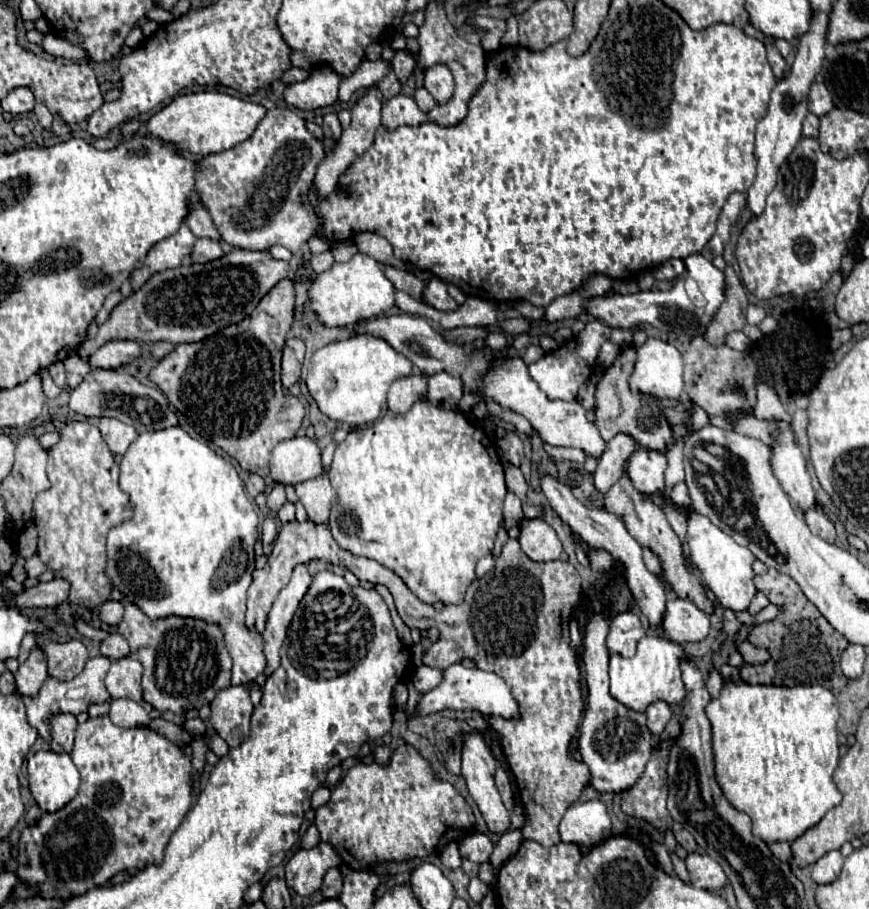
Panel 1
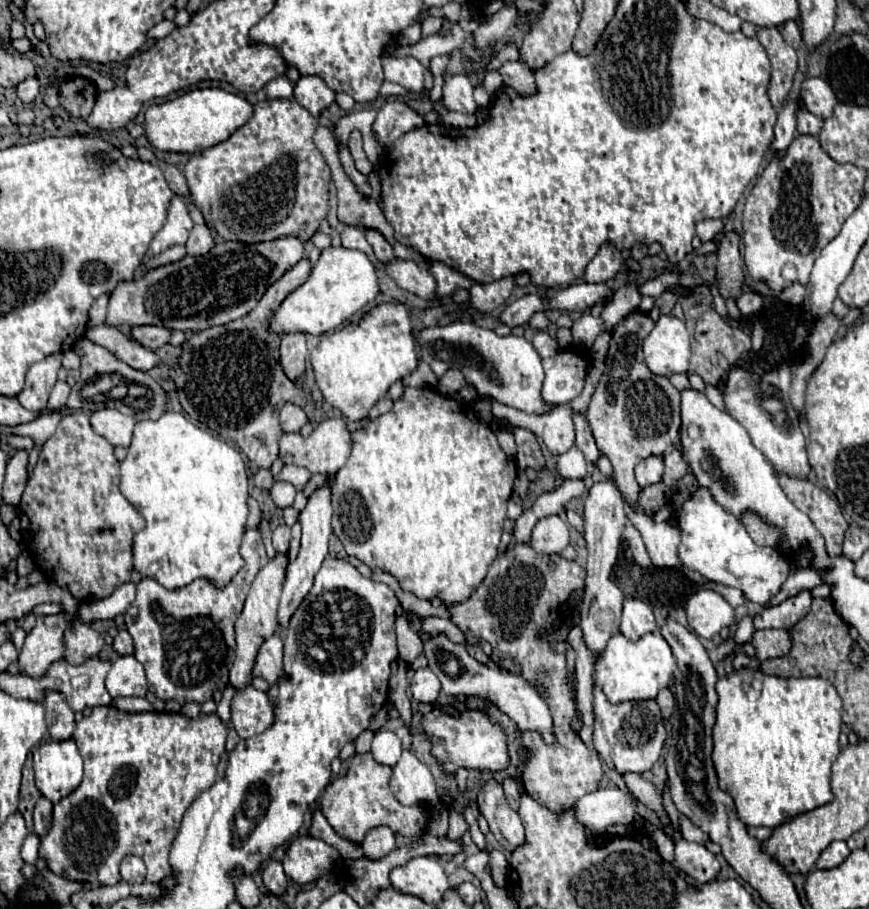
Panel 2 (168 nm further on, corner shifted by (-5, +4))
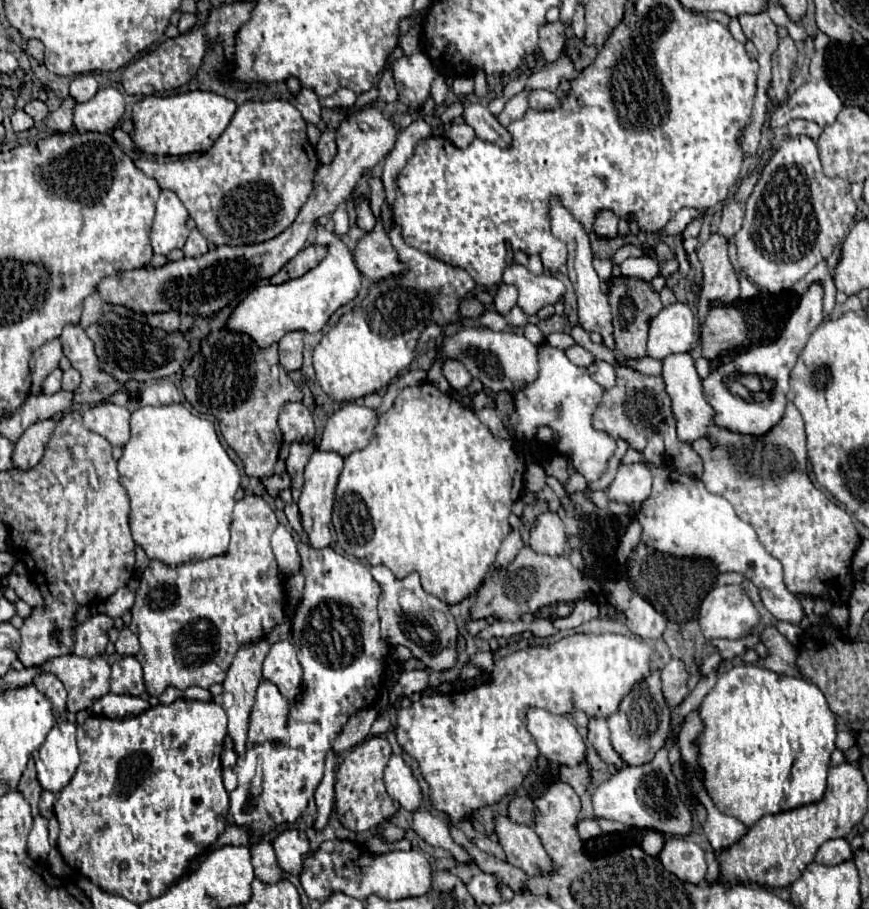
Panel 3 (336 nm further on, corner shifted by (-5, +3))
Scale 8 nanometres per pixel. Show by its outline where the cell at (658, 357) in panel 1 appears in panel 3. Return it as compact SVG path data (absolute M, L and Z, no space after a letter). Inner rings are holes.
M675 302L663 308L649 326L647 356L665 358L665 354L689 352L695 344L695 314L689 304Z

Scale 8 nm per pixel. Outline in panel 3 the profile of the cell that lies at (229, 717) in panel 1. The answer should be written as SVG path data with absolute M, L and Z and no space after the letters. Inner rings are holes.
M263 680L257 688L257 700L251 710L249 742L251 744L263 744L263 742L283 744L289 738L287 718L289 718L287 698L277 690L273 682Z

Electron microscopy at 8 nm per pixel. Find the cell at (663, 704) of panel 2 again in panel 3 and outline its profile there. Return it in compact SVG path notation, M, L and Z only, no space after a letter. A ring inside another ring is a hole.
M671 658L665 668L661 670L661 680L663 680L663 694L665 694L665 700L669 702L669 708L677 708L683 698L687 696L687 670L683 666L681 660L677 658Z

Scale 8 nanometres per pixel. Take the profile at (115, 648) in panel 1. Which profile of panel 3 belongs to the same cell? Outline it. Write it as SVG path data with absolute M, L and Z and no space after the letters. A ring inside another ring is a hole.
M123 628L119 632L119 640L115 642L115 648L117 648L117 654L121 656L135 656L139 652L139 640L129 628Z

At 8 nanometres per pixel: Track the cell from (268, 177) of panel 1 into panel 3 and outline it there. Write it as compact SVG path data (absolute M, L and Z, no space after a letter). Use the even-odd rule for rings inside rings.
M271 100L271 102L245 102L245 104L241 104L241 106L237 108L237 112L233 114L229 126L225 128L225 132L219 136L219 140L213 144L211 150L207 150L207 152L203 153L190 154L189 158L182 158L181 160L170 159L166 162L151 160L151 158L143 156L143 158L139 158L135 164L137 164L147 176L155 178L157 184L159 184L161 188L173 190L173 192L179 196L179 200L181 200L181 202L185 204L185 208L189 210L189 216L195 220L199 232L201 232L211 244L217 244L217 246L223 246L223 244L227 244L227 246L259 244L259 242L265 242L265 240L269 240L269 238L275 238L275 236L281 234L287 226L291 226L291 222L297 218L301 206L307 202L307 198L309 198L309 194L311 194L311 190L313 190L313 174L315 174L315 170L317 170L317 166L319 166L319 160L317 160L317 156L315 156L315 148L313 148L313 146L309 144L309 140L307 140L305 126L307 126L305 120L301 118L299 110L297 110L291 102L283 102L283 100Z

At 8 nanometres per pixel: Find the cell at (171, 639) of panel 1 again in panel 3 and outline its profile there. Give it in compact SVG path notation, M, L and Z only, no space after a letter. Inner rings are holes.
M245 494L233 508L233 520L229 526L231 542L225 554L207 560L187 562L175 568L163 564L161 560L151 560L149 566L143 570L141 586L131 608L133 622L129 628L139 636L141 642L141 650L135 658L143 666L145 688L151 696L159 696L167 686L185 690L189 686L209 688L213 684L221 684L241 644L255 644L267 638L271 630L283 622L285 586L277 574L277 562L269 544L275 528L277 518L265 498Z

